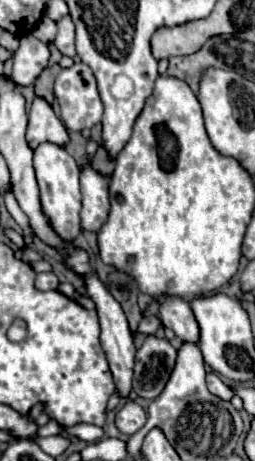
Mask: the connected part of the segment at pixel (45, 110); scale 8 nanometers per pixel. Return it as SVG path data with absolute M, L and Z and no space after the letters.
M34 98L34 104L30 108L26 140L32 150L36 150L44 142L58 144L60 148L66 148L66 144L70 142L66 126L60 122L60 118L56 118L50 104L42 98Z

